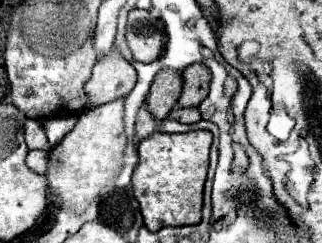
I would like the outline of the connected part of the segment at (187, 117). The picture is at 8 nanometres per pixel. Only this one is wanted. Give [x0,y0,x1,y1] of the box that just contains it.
[170,106,202,124]

